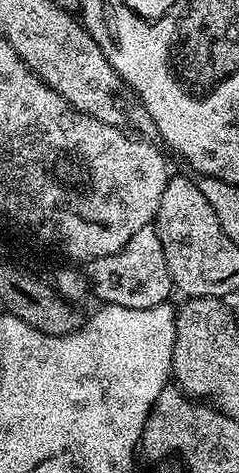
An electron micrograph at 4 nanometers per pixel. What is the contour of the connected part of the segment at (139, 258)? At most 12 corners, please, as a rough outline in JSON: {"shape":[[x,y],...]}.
{"shape":[[153,225],[88,262],[92,296],[146,309],[174,292]]}

